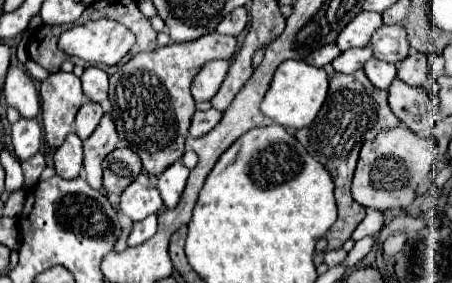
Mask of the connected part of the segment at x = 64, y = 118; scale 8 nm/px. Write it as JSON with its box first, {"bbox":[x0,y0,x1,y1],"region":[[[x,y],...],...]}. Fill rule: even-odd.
{"bbox":[39,73,85,147],"region":[[[51,73],[39,89],[41,117],[45,139],[51,147],[59,147],[73,131],[73,121],[85,101],[81,81],[73,73]]]}

